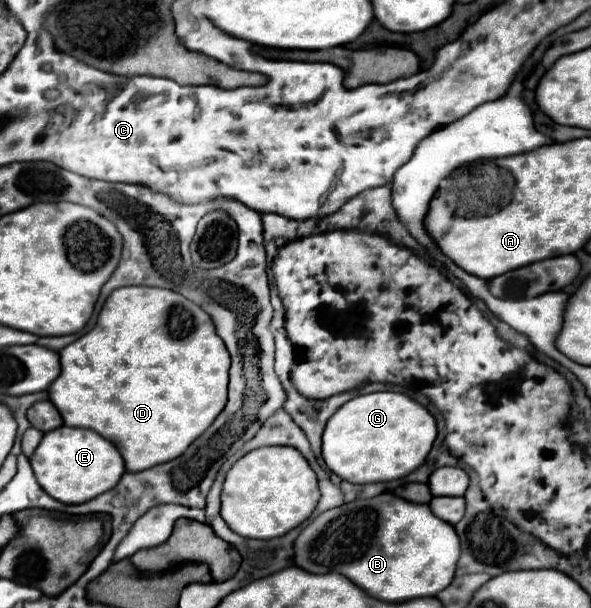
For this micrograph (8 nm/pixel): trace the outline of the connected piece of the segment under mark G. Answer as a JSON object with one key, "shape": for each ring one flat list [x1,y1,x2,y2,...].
{"shape":[[383,391,347,401,327,421,323,433,325,465,349,483,377,483,401,479,423,465,437,437,433,415,415,399]]}

